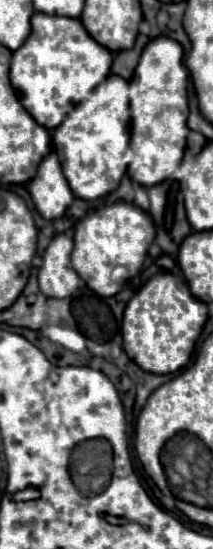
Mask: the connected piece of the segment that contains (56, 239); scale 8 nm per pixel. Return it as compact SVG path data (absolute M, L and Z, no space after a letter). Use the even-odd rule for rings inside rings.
M67 234L53 236L43 254L43 266L39 268L39 288L45 296L65 298L79 286L79 276L69 264L69 252L73 250L73 238Z

